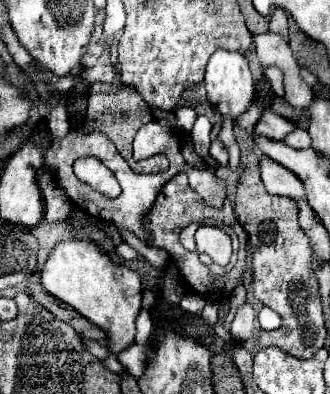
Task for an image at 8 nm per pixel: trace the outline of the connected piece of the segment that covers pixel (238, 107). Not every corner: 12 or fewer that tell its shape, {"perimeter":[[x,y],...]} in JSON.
{"perimeter":[[216,50],[206,68],[208,102],[238,118],[254,100],[244,54]]}

